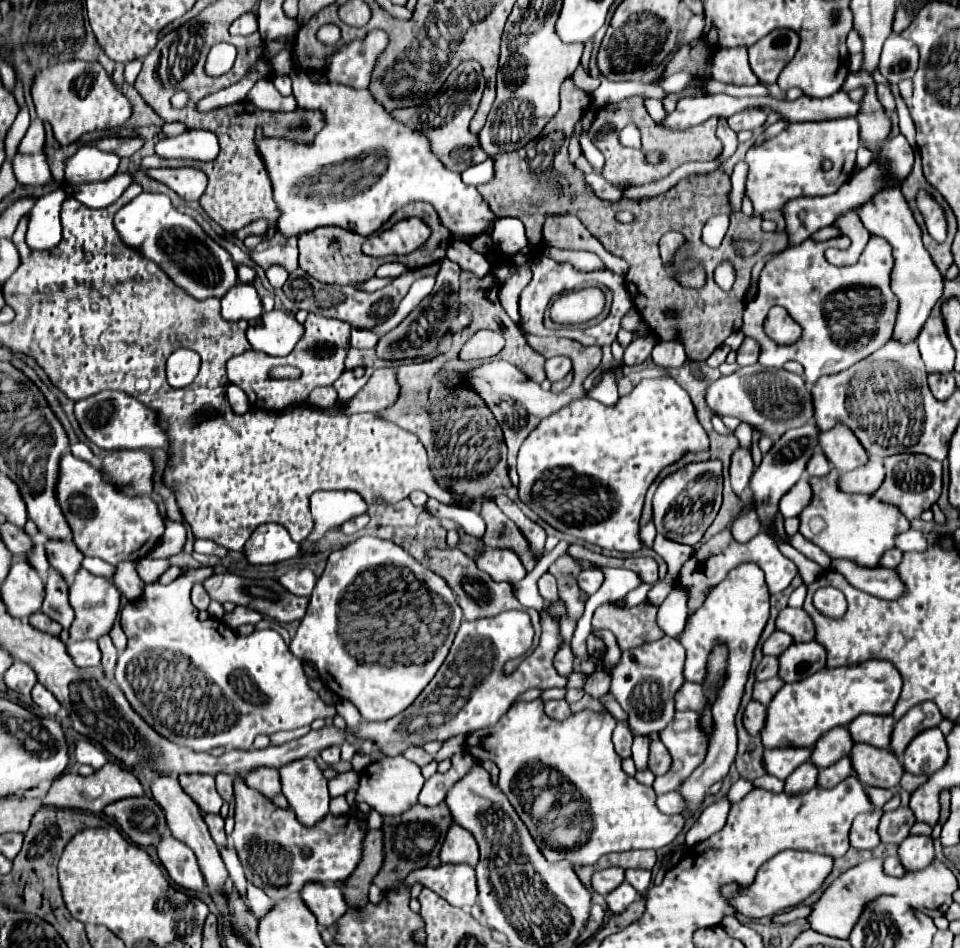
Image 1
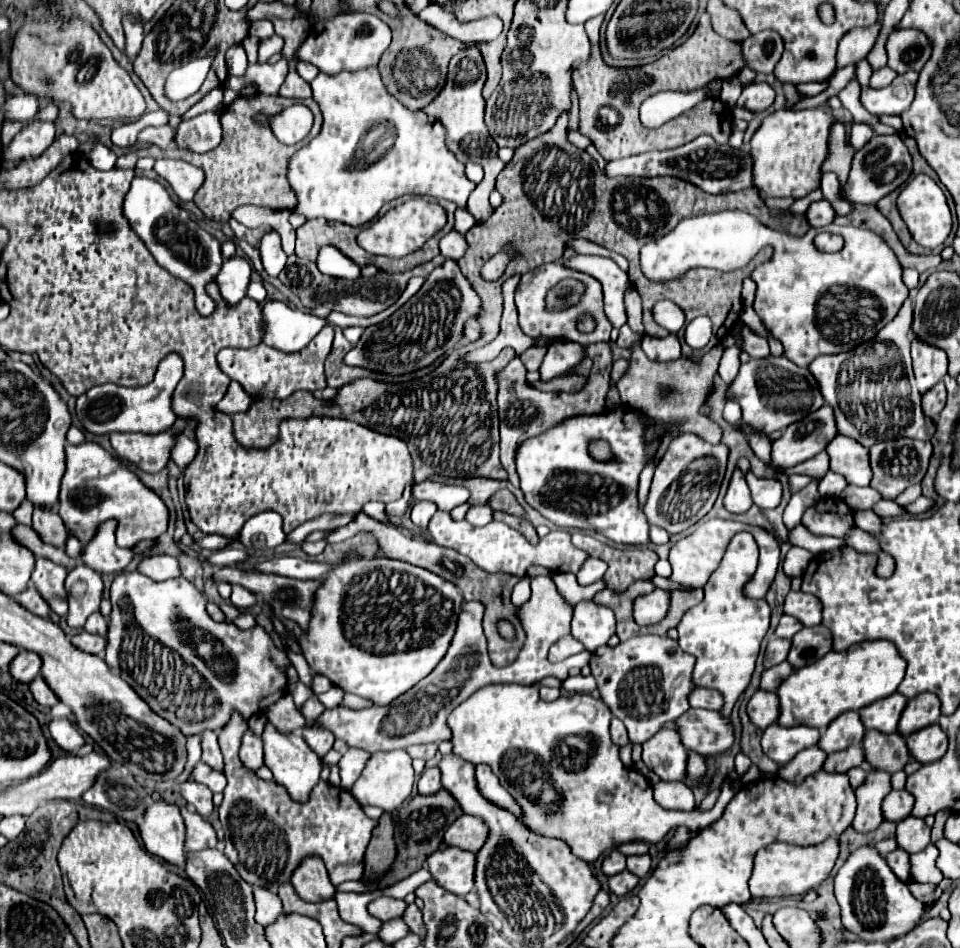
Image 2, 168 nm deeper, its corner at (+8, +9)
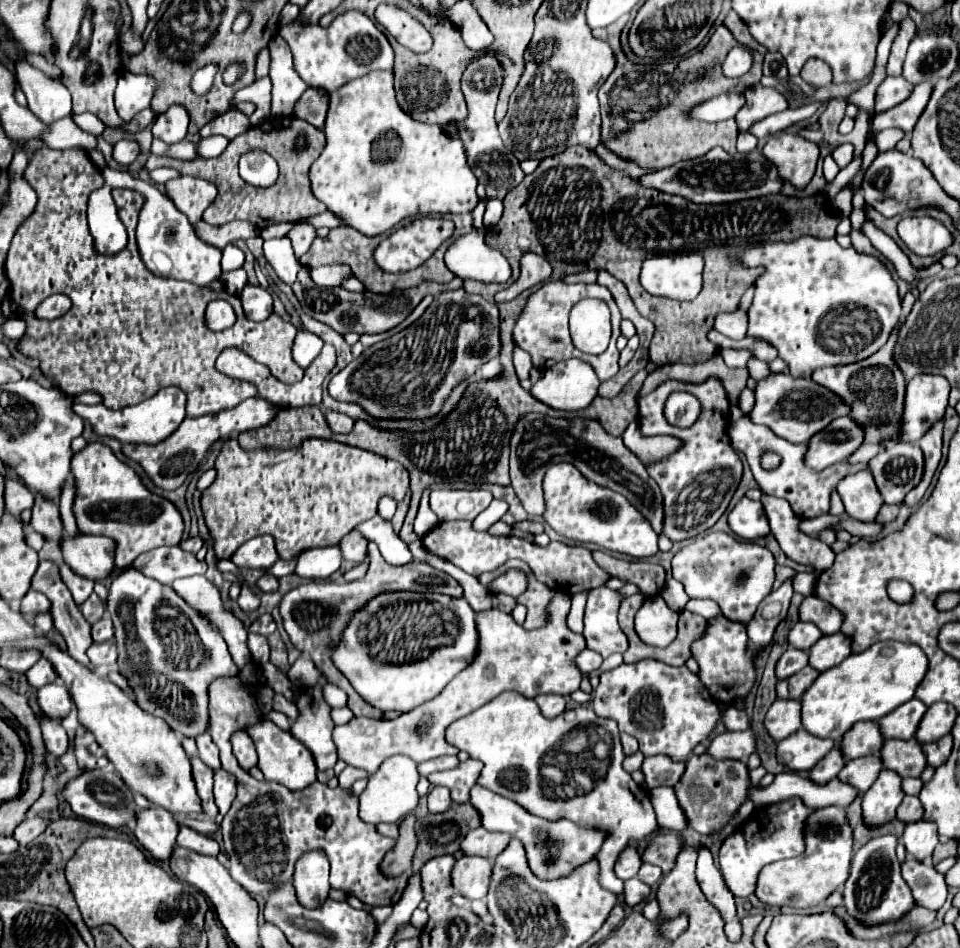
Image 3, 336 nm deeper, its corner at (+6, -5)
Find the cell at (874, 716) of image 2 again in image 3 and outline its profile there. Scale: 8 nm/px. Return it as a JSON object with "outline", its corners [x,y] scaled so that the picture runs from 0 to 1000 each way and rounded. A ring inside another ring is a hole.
{"outline":[[[948,737],[946,742],[938,744],[933,750],[915,761],[919,775],[923,780],[950,780],[965,748],[967,746],[958,737]]]}

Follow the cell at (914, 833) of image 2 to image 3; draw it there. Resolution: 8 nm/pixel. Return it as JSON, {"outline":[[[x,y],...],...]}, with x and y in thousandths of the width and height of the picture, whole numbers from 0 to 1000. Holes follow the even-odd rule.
{"outline":[[[954,866],[946,868],[940,881],[940,889],[944,891],[944,898],[958,906],[960,910],[969,910],[971,898],[977,891],[977,877],[975,868],[971,866]]]}

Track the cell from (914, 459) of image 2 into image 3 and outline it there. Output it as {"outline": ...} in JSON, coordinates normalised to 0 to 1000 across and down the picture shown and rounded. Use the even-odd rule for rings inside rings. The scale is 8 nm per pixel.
{"outline":[[[933,467],[915,478],[904,493],[908,495],[921,531],[940,531],[944,520],[960,505],[963,482],[956,469]]]}

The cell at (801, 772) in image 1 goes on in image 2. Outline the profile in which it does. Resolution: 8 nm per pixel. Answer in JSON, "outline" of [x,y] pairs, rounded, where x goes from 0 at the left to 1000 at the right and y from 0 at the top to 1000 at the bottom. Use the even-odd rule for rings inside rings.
{"outline":[[[844,788],[844,790],[838,790],[835,794],[831,794],[819,807],[815,807],[808,818],[823,826],[835,826],[842,818],[854,813],[858,803],[860,803],[860,794],[852,788]]]}

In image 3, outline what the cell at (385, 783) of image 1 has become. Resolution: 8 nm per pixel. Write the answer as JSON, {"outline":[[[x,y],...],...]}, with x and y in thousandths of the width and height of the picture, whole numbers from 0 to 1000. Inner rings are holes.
{"outline":[[[413,796],[402,801],[396,807],[396,811],[390,818],[385,818],[383,830],[375,839],[375,864],[388,870],[419,866],[425,858],[429,858],[429,853],[435,847],[435,836],[433,836],[435,822],[438,815],[433,811],[433,803],[425,801],[423,796]]]}

